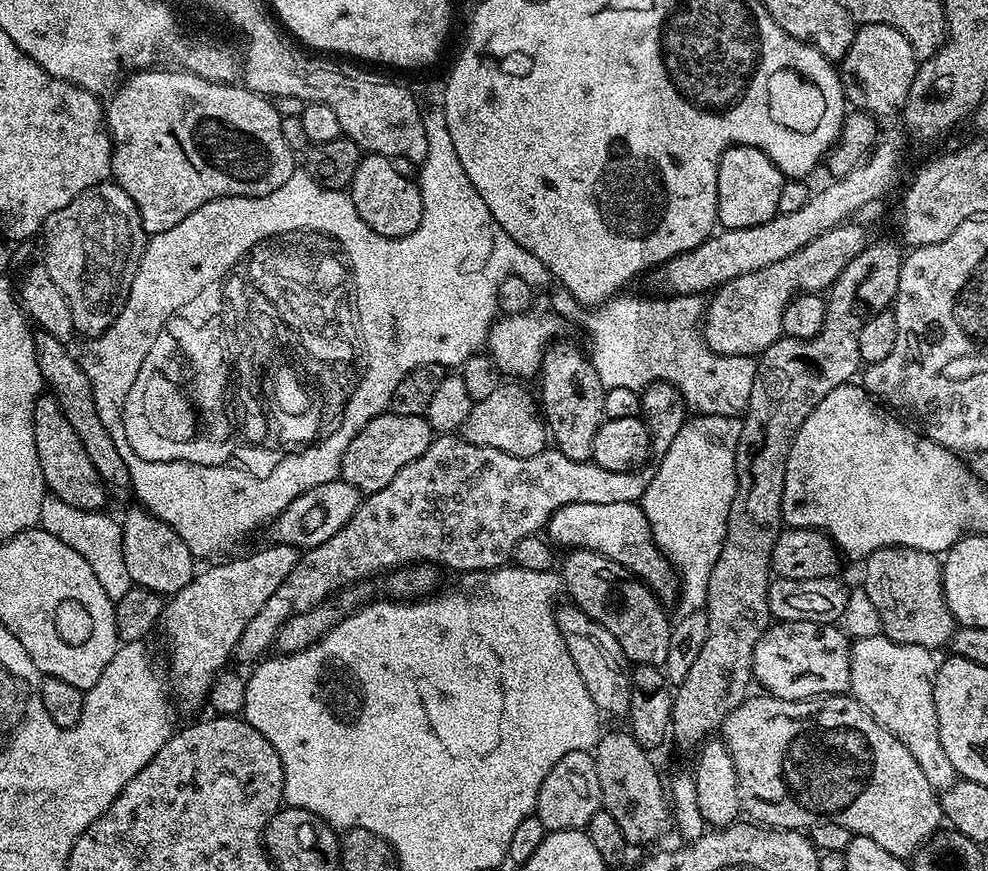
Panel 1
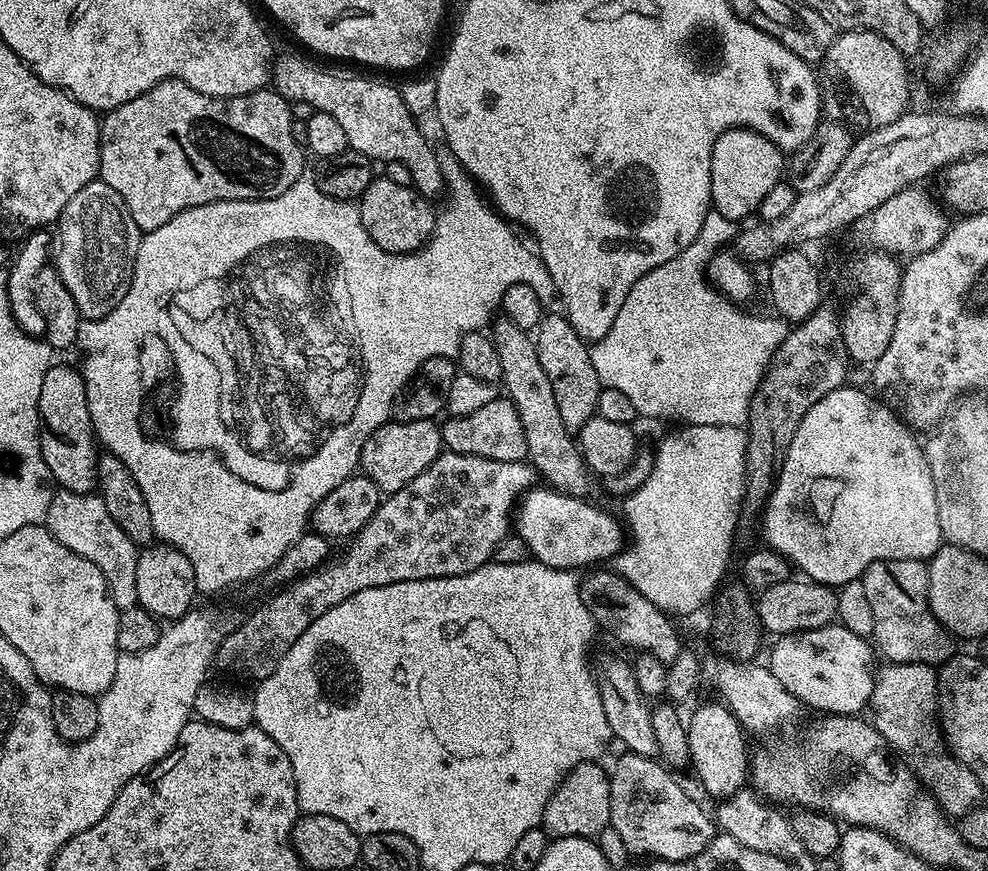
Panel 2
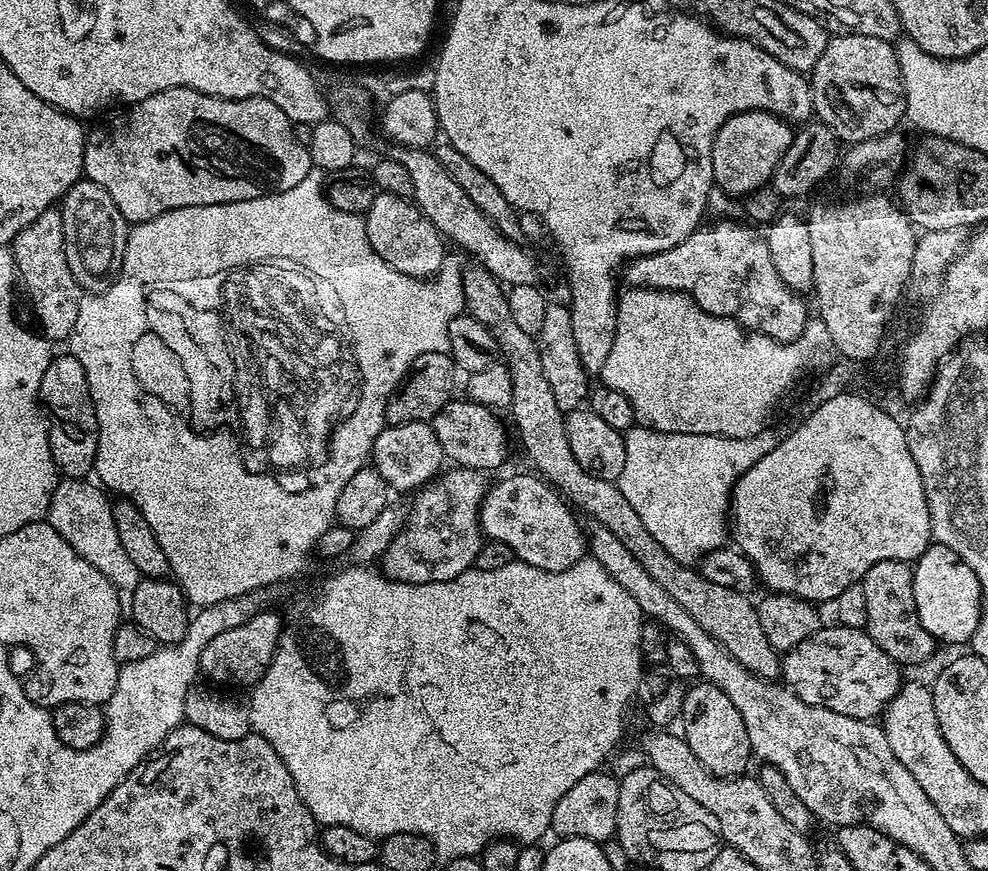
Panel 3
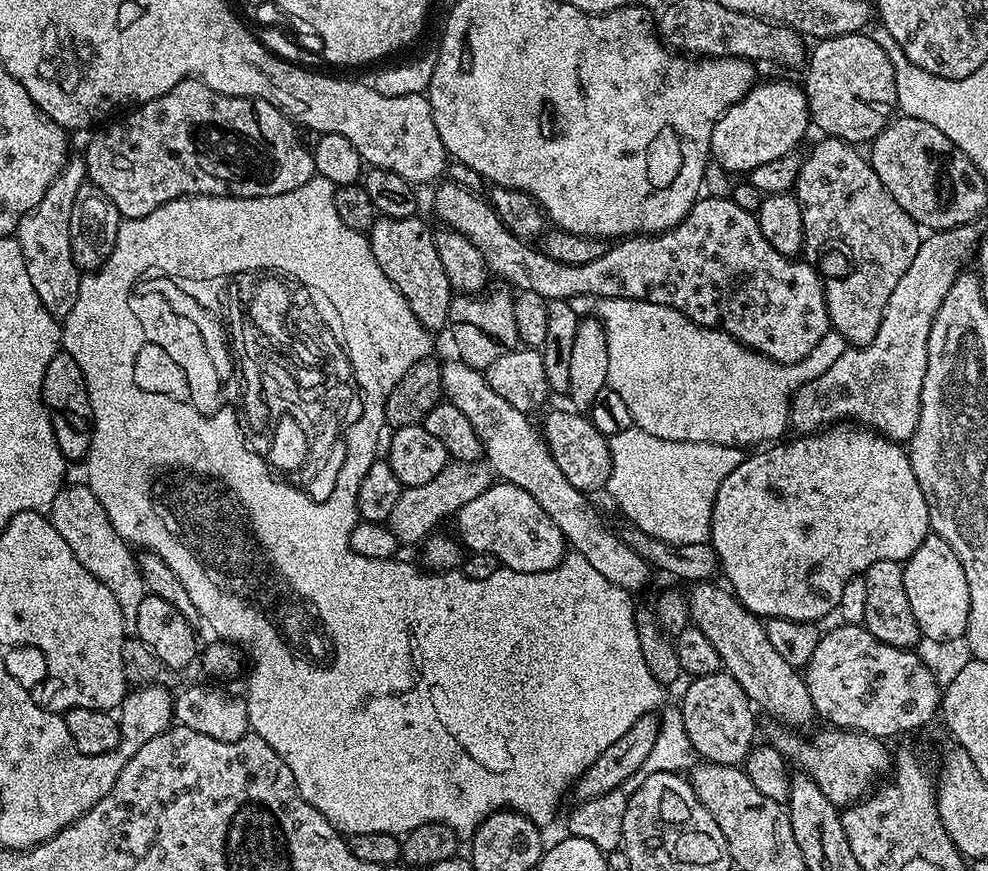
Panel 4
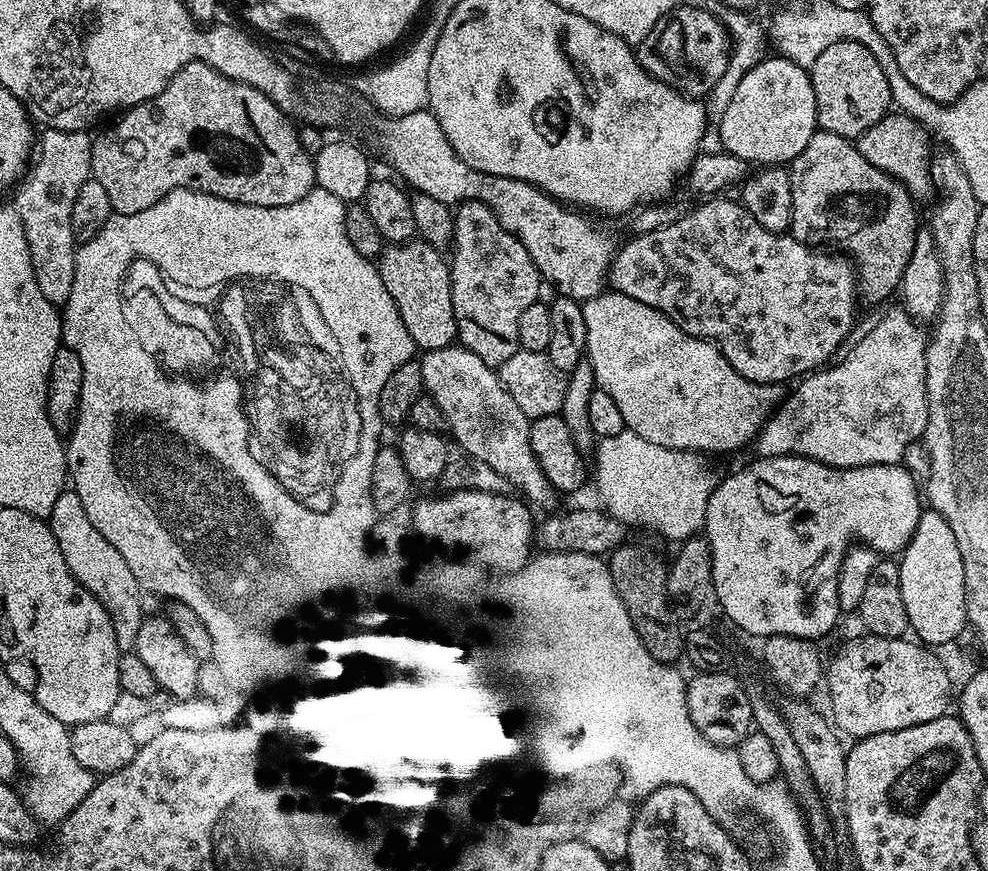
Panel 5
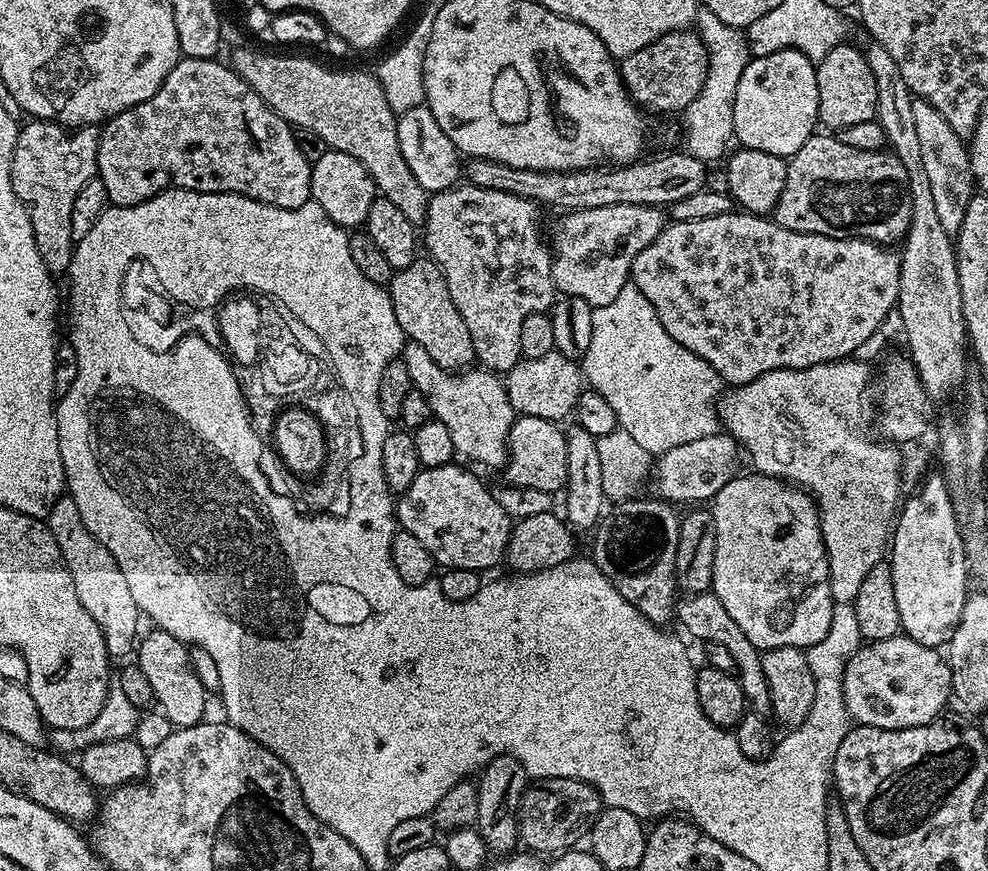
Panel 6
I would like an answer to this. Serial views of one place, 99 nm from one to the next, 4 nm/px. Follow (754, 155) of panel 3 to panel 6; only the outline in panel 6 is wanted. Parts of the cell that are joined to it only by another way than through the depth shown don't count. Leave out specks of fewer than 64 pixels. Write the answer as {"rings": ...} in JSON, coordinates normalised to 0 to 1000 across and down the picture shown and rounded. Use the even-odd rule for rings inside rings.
{"rings":[[[789,56],[781,62],[775,62],[774,65],[761,67],[751,84],[750,93],[747,94],[746,108],[743,111],[743,131],[742,131],[742,157],[744,164],[751,170],[758,170],[759,172],[771,172],[775,177],[783,177],[784,179],[791,179],[801,181],[808,172],[812,172],[812,168],[821,156],[827,150],[828,134],[830,127],[828,126],[828,90],[826,88],[826,73],[823,72],[816,62],[810,61],[806,56]]]}

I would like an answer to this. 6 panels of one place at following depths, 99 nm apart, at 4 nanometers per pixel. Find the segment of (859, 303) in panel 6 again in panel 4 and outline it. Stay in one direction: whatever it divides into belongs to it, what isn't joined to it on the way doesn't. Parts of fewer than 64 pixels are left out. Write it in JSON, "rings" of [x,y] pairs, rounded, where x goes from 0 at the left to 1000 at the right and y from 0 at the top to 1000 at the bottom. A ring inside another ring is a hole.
{"rings":[[[448,211],[440,217],[441,226],[437,230],[444,256],[480,278],[494,303],[495,313],[499,318],[507,317],[512,325],[519,326],[514,327],[519,332],[549,338],[549,342],[554,346],[579,347],[582,340],[603,340],[607,344],[638,342],[662,347],[666,351],[678,351],[694,361],[694,365],[704,372],[739,383],[762,404],[769,404],[788,418],[806,418],[816,411],[816,406],[820,406],[820,402],[824,402],[824,397],[828,397],[828,393],[832,393],[840,379],[834,323],[829,312],[813,297],[787,292],[783,282],[771,273],[771,264],[764,247],[751,241],[751,237],[743,237],[738,226],[714,224],[705,230],[694,250],[686,255],[686,259],[677,262],[675,266],[628,273],[620,279],[623,281],[616,289],[592,303],[566,303],[561,295],[546,289],[538,285],[543,282],[524,274],[519,266],[512,264],[506,247],[497,239],[493,228],[485,230],[474,216]]]}

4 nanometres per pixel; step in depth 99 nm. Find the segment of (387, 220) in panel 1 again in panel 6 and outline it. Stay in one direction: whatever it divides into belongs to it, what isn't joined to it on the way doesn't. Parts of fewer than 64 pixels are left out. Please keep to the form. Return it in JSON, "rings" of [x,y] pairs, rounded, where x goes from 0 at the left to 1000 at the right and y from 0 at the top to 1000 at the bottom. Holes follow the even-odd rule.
{"rings":[[[421,296],[415,305],[397,313],[397,325],[392,332],[399,351],[399,365],[403,365],[410,387],[433,403],[443,420],[454,425],[473,424],[482,413],[476,379],[472,379],[468,361],[464,361],[464,351],[460,351],[460,342],[455,342],[449,311],[435,296],[428,297]]]}

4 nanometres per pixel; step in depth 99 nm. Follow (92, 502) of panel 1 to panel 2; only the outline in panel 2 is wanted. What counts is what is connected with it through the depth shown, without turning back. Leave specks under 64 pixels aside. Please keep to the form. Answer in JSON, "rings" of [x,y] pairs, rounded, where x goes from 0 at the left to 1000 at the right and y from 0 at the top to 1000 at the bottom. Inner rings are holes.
{"rings":[[[54,417],[43,434],[43,452],[38,452],[40,476],[40,515],[54,552],[62,561],[92,566],[97,560],[98,506],[87,462],[84,431],[69,418]]]}

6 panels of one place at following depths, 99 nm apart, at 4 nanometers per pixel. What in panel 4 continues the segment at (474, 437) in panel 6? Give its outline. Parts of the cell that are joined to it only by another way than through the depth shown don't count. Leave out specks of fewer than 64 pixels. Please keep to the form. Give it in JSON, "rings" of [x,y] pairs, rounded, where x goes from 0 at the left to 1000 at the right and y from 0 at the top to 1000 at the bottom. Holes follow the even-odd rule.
{"rings":[[[457,411],[453,417],[450,414],[446,419],[445,437],[450,458],[467,471],[484,498],[490,514],[489,527],[494,536],[507,552],[528,558],[528,563],[532,563],[532,567],[536,567],[536,572],[540,572],[540,576],[557,590],[561,604],[569,608],[574,628],[582,637],[593,641],[593,645],[597,645],[609,664],[617,664],[621,673],[637,682],[644,682],[647,675],[655,673],[656,665],[662,661],[661,653],[646,641],[646,636],[642,636],[642,631],[638,631],[638,627],[634,627],[622,610],[618,611],[611,603],[602,581],[595,579],[596,571],[573,553],[573,544],[565,540],[565,530],[561,530],[544,493],[541,496],[533,474],[521,471],[516,462],[501,452],[489,428],[467,413]]]}

